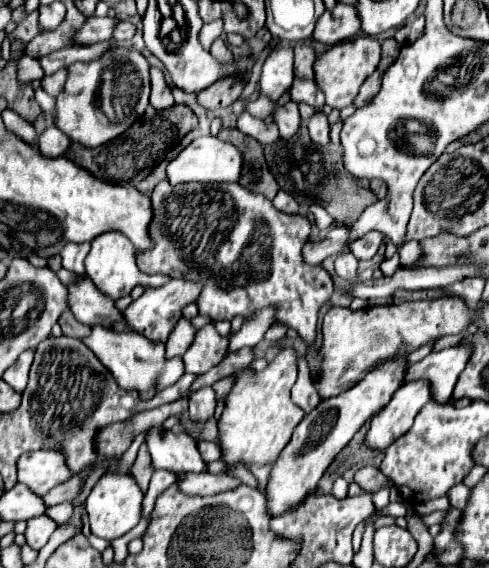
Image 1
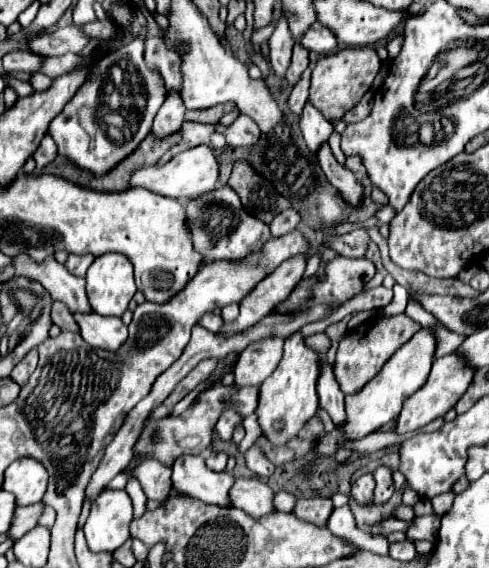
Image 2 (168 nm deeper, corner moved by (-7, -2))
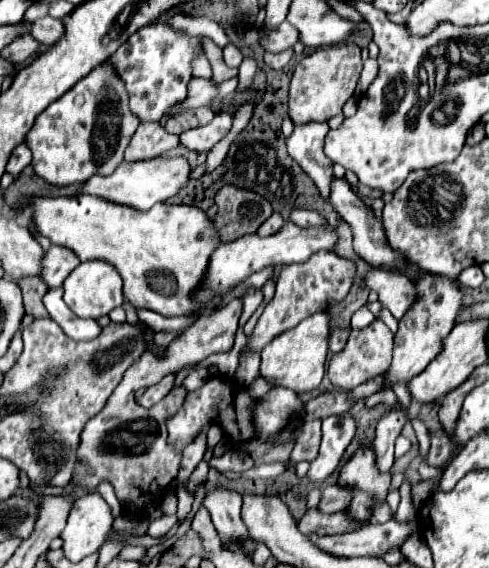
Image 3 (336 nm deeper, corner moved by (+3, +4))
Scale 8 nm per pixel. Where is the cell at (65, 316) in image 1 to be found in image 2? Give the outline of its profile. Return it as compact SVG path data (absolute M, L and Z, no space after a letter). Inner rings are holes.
M55 302L55 304L53 304L51 318L53 318L53 324L57 324L61 330L79 332L79 326L75 326L73 314L67 310L67 306L63 306L63 302Z

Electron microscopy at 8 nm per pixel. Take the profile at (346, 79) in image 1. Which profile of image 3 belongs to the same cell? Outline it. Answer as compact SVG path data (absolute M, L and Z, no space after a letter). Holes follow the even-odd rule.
M353 42L335 44L317 48L313 54L305 56L291 78L291 90L289 90L289 118L295 126L309 124L309 122L327 122L329 118L341 114L343 104L353 96L355 84L359 80L363 62L361 62L361 50Z

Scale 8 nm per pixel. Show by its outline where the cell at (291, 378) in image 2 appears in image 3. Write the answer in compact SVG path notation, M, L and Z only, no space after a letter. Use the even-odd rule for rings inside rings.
M317 312L301 320L295 328L281 332L261 350L261 374L267 380L273 380L277 386L291 388L295 392L311 392L321 384L323 368L329 350L329 320L327 312Z

